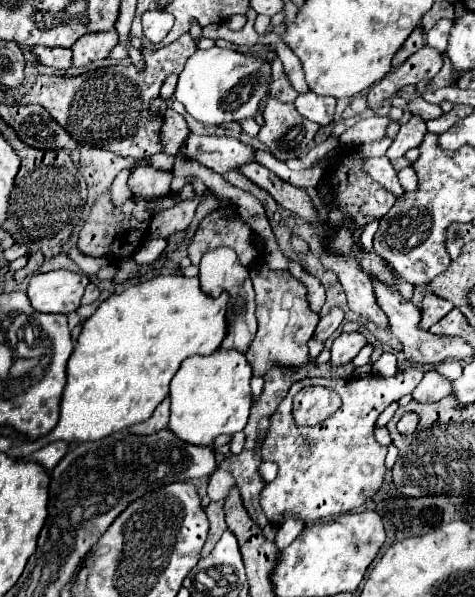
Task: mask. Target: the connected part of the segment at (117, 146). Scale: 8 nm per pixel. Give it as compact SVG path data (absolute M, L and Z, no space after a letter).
M186 33L174 43L160 49L142 49L146 71L138 73L134 65L110 65L78 77L48 77L38 75L32 91L20 99L20 105L42 105L80 145L110 149L122 157L150 157L158 153L158 131L162 119L152 117L150 103L160 95L160 87L170 73L180 73L190 55L194 55L196 43Z

